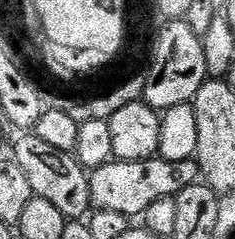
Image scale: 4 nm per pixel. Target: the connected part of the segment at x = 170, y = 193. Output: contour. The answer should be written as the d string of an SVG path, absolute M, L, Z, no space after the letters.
M160 156L142 162L110 160L89 174L91 203L98 210L141 216L147 208L151 208L151 204L155 204L155 200L176 198L183 188L194 185L198 178L199 171L193 158L178 162L168 162Z

